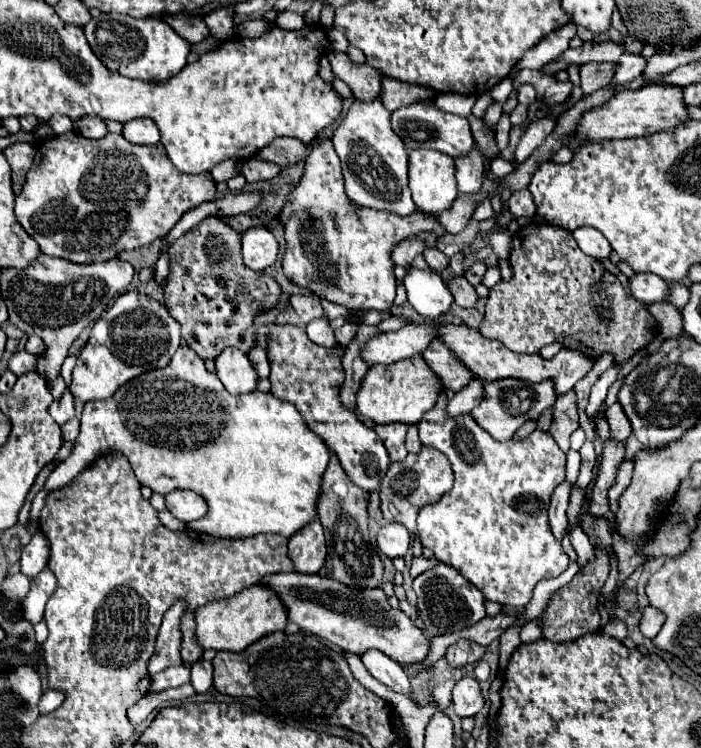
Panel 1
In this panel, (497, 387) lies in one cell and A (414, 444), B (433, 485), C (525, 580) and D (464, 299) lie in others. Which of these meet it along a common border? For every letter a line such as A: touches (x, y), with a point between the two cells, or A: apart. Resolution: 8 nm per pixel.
A: apart
B: apart
C: touches (487, 431)
D: apart

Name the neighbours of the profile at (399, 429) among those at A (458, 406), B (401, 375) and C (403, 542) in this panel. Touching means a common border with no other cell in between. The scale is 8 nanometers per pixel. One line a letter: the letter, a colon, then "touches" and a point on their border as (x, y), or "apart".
A: apart
B: touches (393, 422)
C: apart

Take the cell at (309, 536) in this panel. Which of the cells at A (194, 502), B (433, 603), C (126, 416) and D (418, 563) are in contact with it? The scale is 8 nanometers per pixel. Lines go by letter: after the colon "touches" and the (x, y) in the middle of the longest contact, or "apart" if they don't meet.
A: apart
B: apart
C: touches (303, 528)
D: apart

